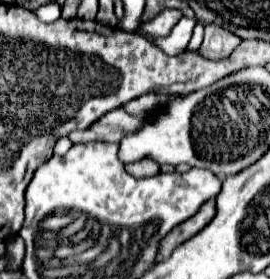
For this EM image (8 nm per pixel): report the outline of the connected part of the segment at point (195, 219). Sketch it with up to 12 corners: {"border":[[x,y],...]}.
{"border":[[215,200],[163,238],[157,262],[213,220]]}

